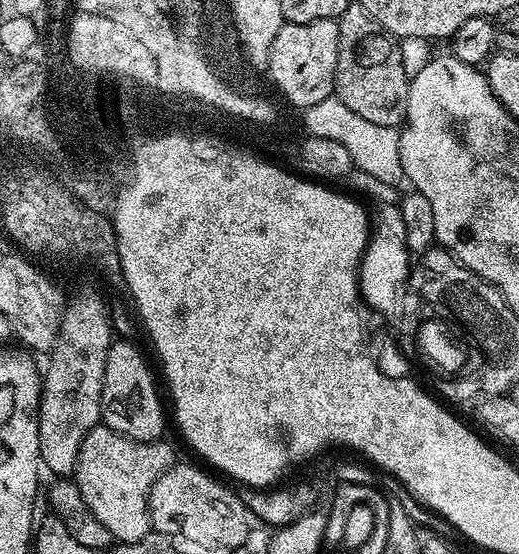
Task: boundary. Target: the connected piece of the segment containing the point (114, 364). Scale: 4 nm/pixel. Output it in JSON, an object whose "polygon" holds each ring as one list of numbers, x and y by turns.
{"polygon":[[117,340,107,352,107,368,103,372,101,389,101,422,137,442,156,442,165,430,165,414,161,411,161,398,153,383,153,374,145,358,129,340]]}

